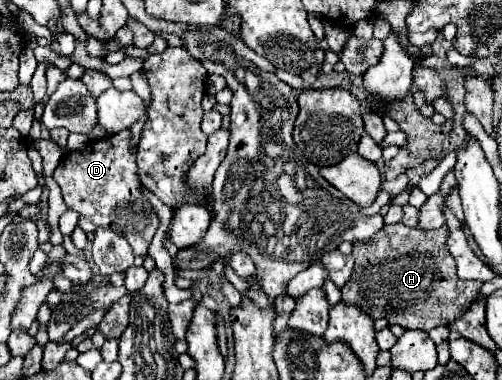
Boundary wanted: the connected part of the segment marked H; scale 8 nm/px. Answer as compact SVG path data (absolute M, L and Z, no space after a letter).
M399 222L383 226L373 240L355 242L353 276L341 288L343 304L355 304L373 320L385 318L389 326L399 324L425 332L435 326L447 326L463 316L477 298L481 282L457 278L455 260L445 244L447 232L447 226L425 232L421 228L407 228Z

